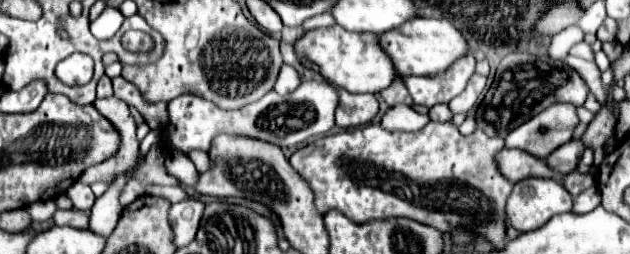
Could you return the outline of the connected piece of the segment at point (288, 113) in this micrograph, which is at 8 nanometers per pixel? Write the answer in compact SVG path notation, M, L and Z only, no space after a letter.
M302 82L296 92L286 96L280 96L272 90L258 102L252 102L240 110L222 110L210 100L204 100L194 94L184 94L168 104L170 122L164 132L164 140L168 148L178 148L182 152L190 152L194 148L208 152L212 140L222 132L244 134L250 138L272 142L276 146L296 146L306 138L332 130L336 106L338 92L326 82Z

